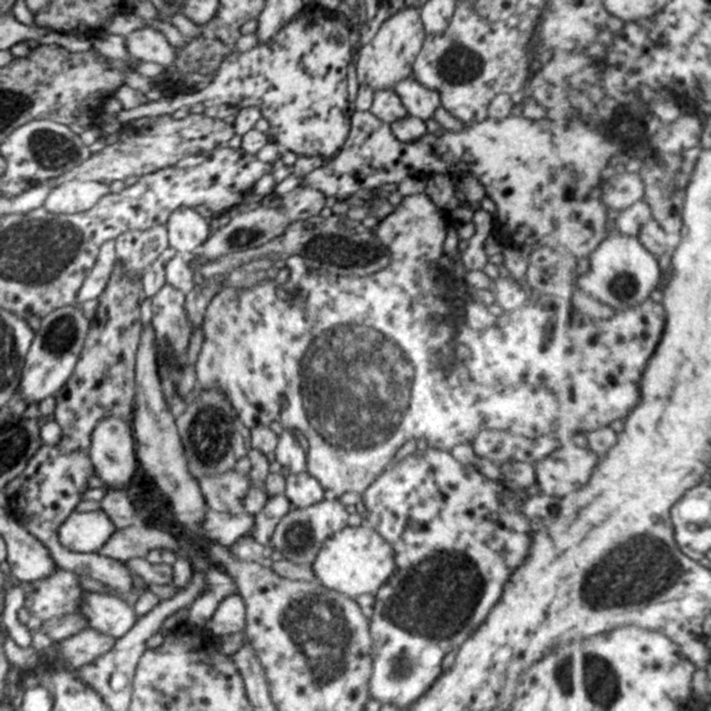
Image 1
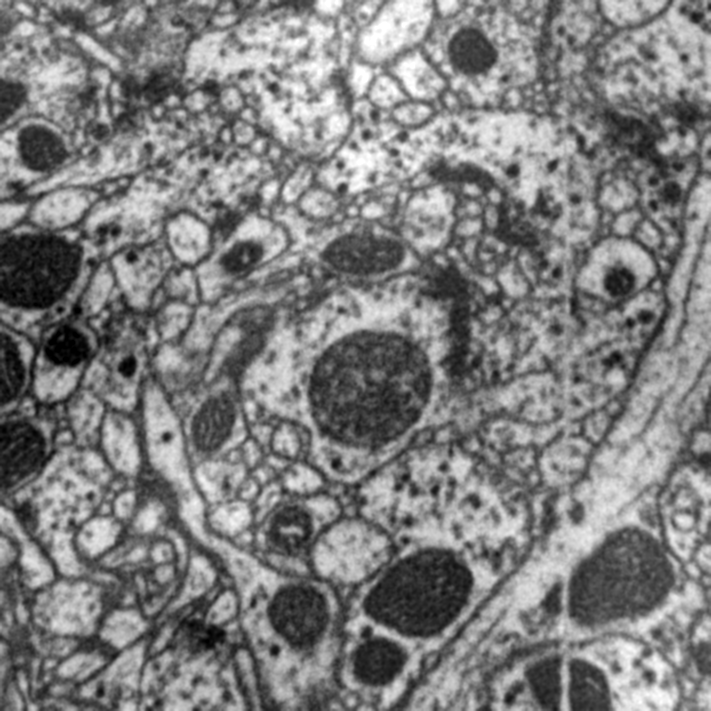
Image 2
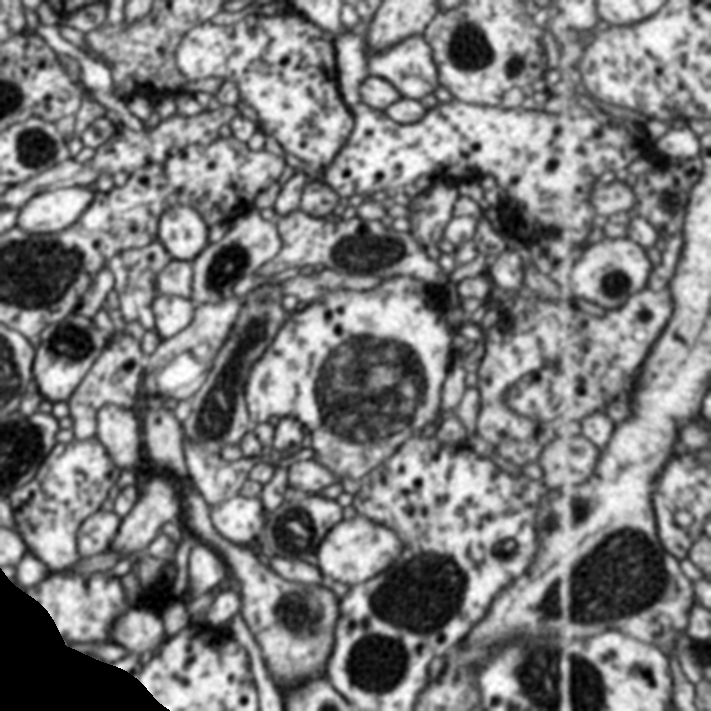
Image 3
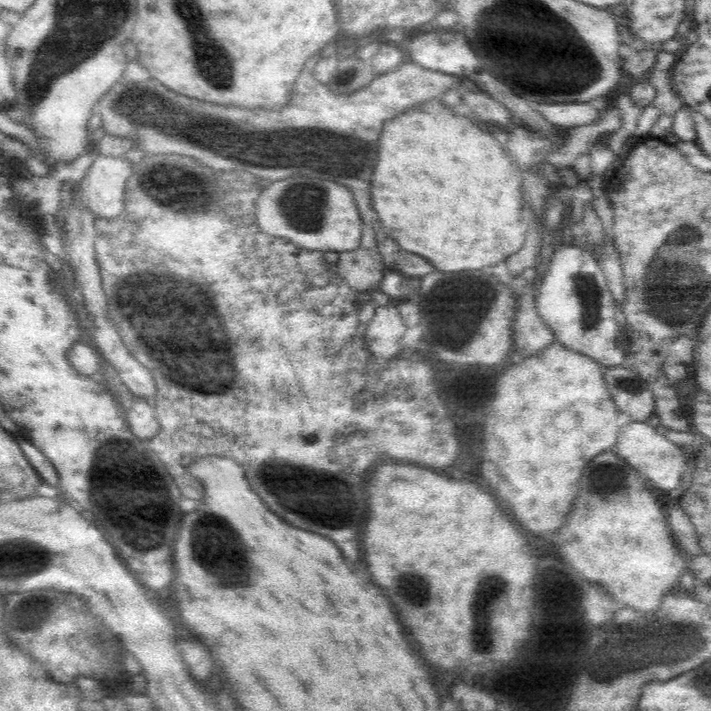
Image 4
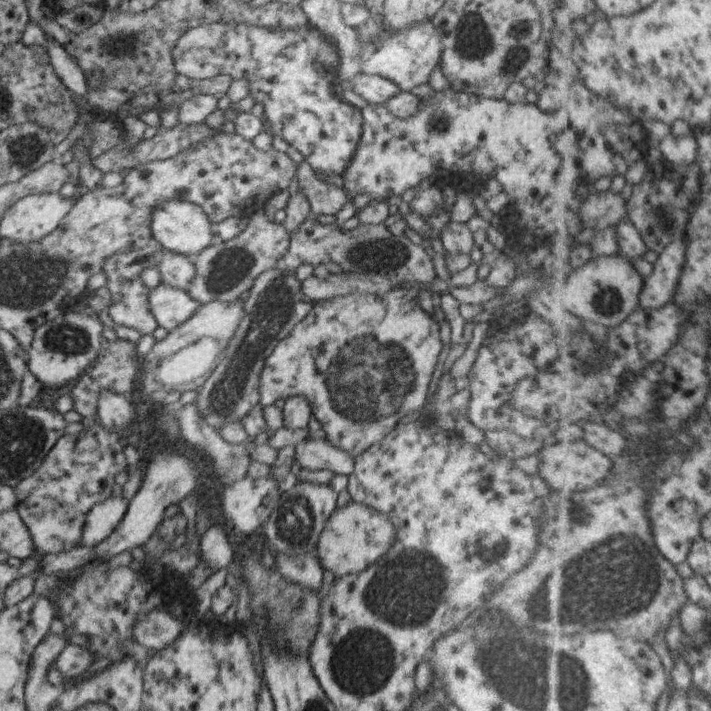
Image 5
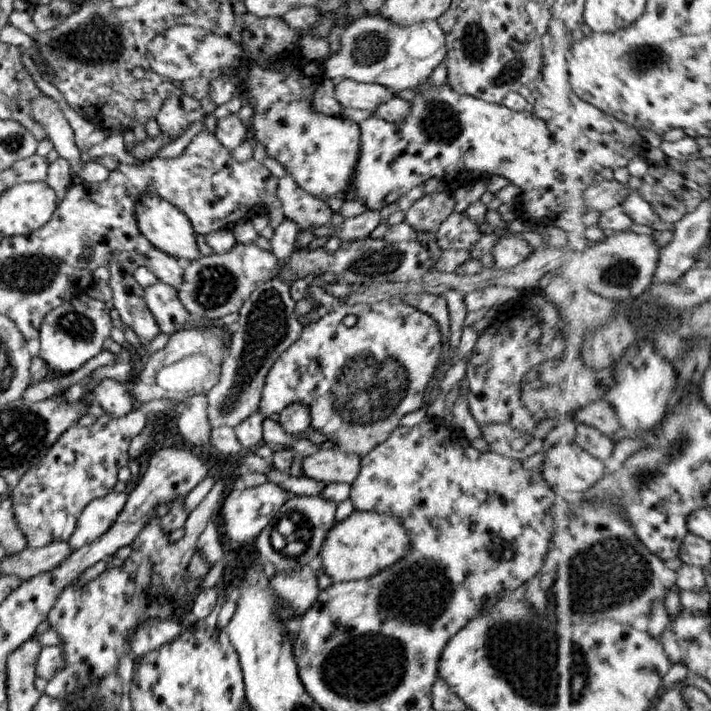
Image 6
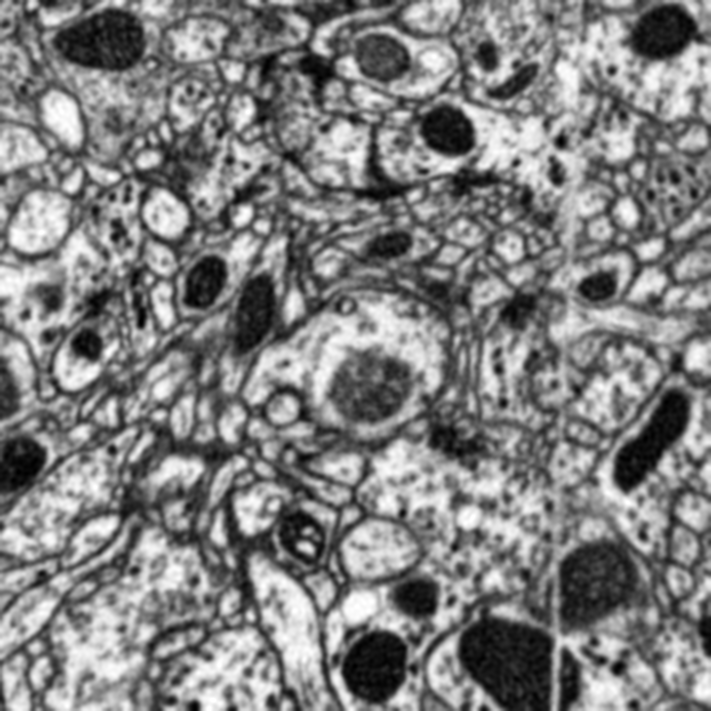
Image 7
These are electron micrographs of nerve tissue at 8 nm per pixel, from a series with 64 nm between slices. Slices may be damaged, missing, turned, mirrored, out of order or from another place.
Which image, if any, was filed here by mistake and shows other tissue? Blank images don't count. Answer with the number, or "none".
4

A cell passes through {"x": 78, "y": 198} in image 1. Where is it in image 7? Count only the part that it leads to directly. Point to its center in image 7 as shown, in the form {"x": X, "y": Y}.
{"x": 44, "y": 218}

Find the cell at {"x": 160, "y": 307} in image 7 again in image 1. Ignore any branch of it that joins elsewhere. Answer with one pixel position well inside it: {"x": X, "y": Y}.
{"x": 169, "y": 318}

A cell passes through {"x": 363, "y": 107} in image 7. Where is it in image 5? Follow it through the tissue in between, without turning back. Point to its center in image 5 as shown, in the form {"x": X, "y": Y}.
{"x": 377, "y": 90}

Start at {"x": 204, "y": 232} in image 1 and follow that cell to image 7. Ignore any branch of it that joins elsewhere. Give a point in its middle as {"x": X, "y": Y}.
{"x": 166, "y": 215}

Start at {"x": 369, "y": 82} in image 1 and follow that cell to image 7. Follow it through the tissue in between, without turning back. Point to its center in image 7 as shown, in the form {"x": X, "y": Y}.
{"x": 439, "y": 15}

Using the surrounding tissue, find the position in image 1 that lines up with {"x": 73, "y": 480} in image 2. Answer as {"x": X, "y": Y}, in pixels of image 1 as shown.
{"x": 60, "y": 474}

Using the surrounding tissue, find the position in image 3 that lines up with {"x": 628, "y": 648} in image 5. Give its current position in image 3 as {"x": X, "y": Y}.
{"x": 634, "y": 646}

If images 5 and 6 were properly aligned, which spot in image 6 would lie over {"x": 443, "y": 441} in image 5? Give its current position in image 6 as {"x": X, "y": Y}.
{"x": 445, "y": 444}

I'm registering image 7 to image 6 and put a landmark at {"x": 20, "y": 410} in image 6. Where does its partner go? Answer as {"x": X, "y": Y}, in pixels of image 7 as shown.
{"x": 22, "y": 438}

